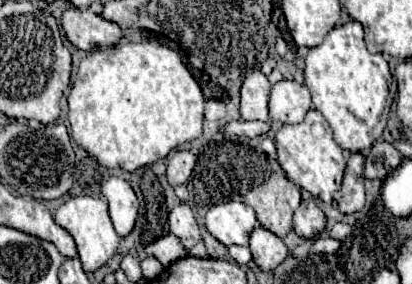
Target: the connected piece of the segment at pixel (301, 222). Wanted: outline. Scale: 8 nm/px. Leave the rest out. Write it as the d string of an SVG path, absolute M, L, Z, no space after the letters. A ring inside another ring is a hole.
M303 197L301 205L297 207L295 215L293 215L293 229L299 237L303 239L313 239L317 237L327 225L325 213L321 211L321 207L317 205L315 197Z

